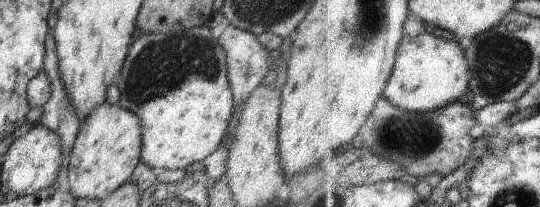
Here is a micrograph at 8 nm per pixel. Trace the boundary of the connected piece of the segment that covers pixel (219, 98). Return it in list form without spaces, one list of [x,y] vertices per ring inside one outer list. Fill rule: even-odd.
[[[208,26],[163,35],[142,33],[129,46],[123,69],[115,82],[121,91],[116,104],[131,111],[141,123],[141,163],[158,171],[185,170],[187,165],[209,157],[221,145],[221,139],[233,117],[235,101],[227,79],[226,53]]]

